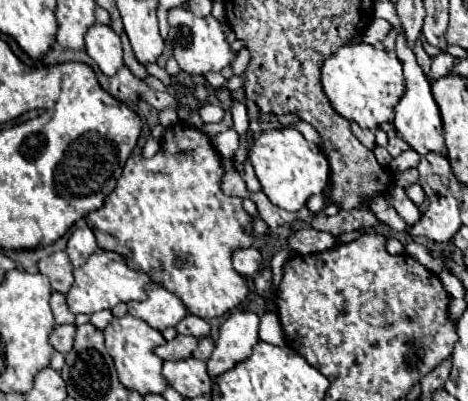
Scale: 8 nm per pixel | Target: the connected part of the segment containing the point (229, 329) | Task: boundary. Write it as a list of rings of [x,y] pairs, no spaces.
[[[251,311],[231,313],[219,327],[215,351],[207,361],[209,375],[215,377],[231,369],[235,363],[247,359],[257,341],[259,341],[259,315]]]

